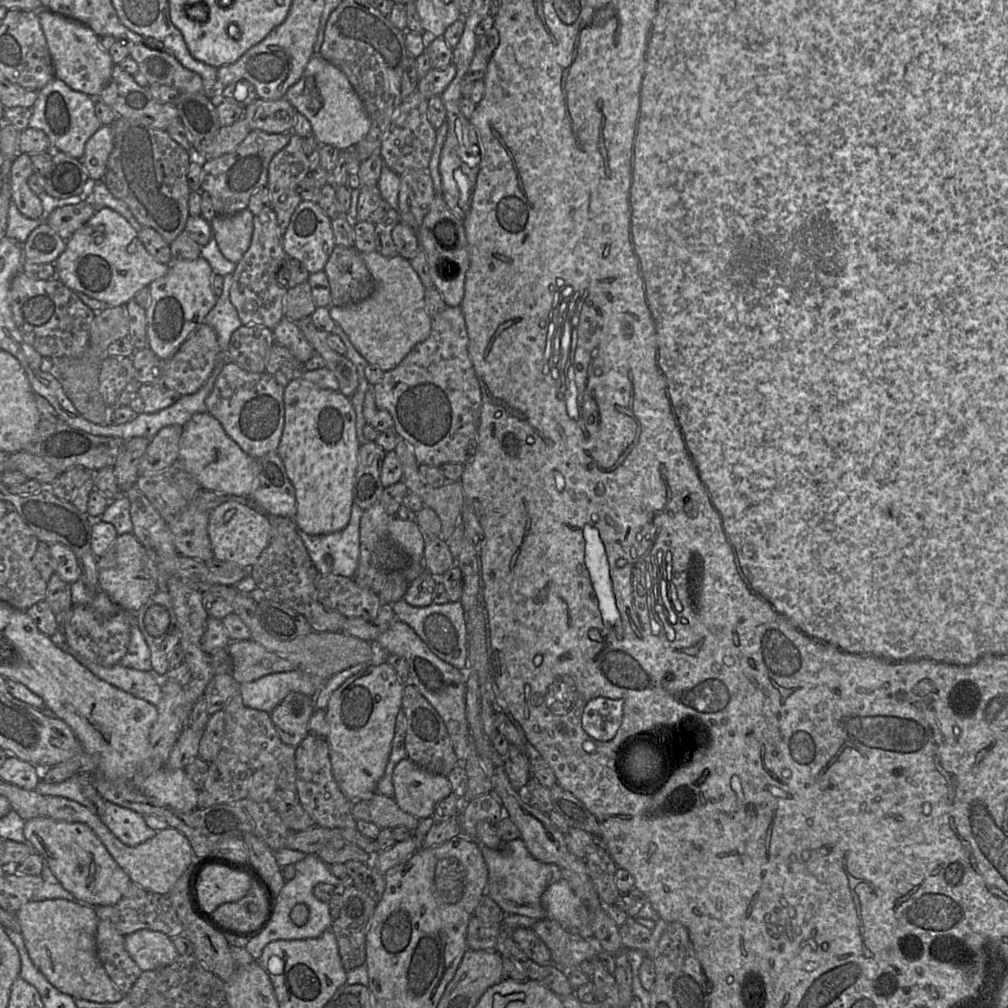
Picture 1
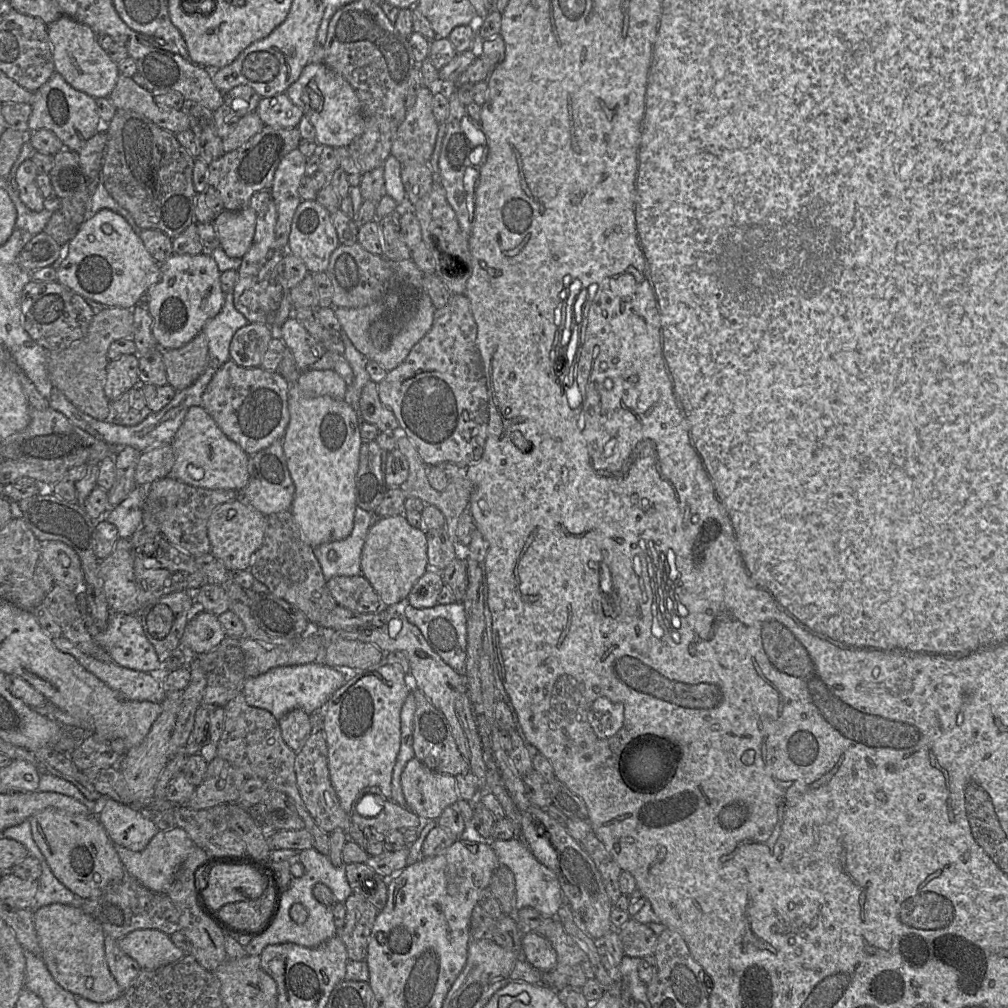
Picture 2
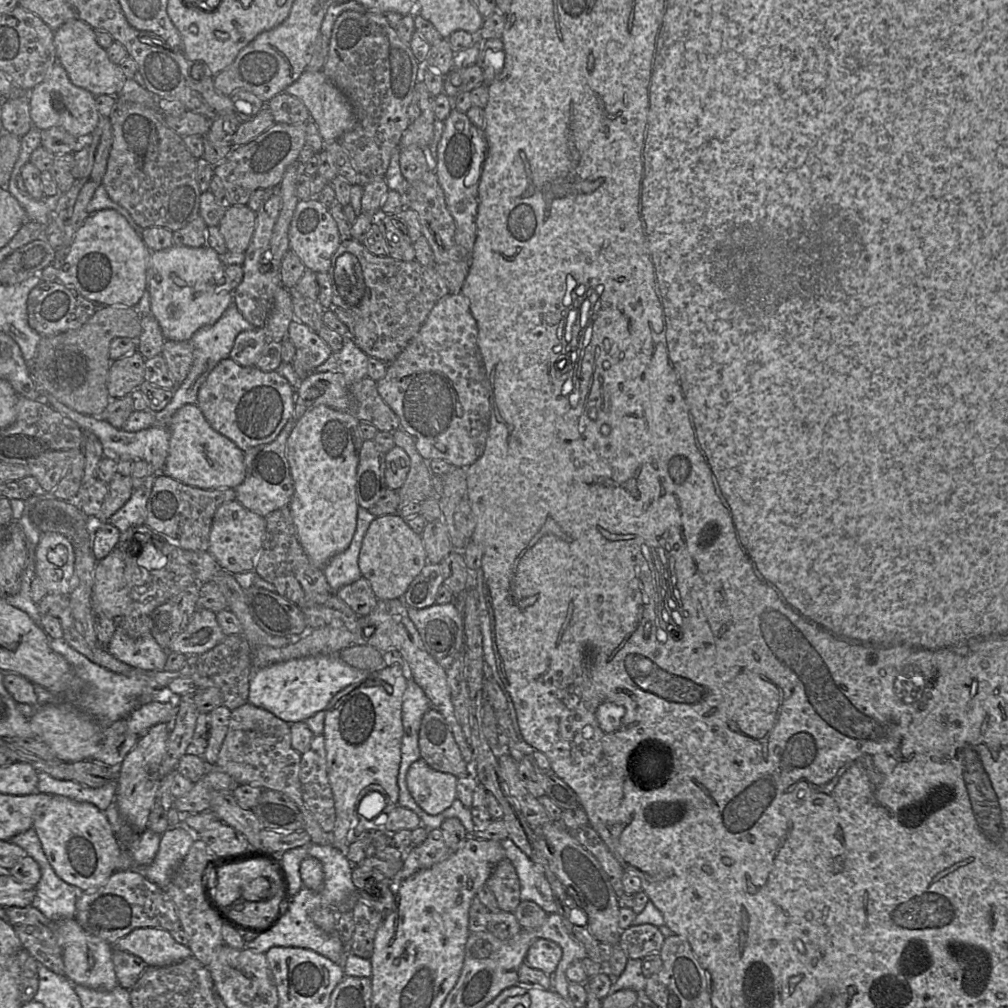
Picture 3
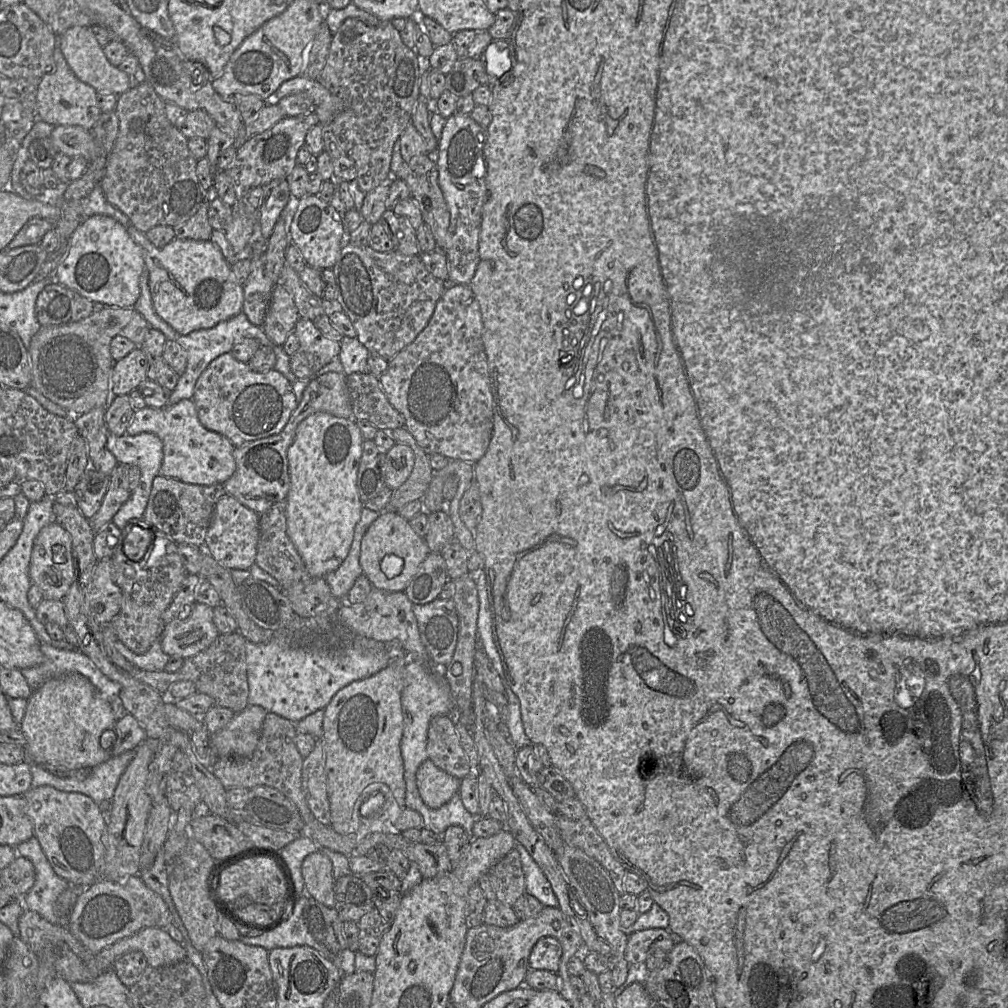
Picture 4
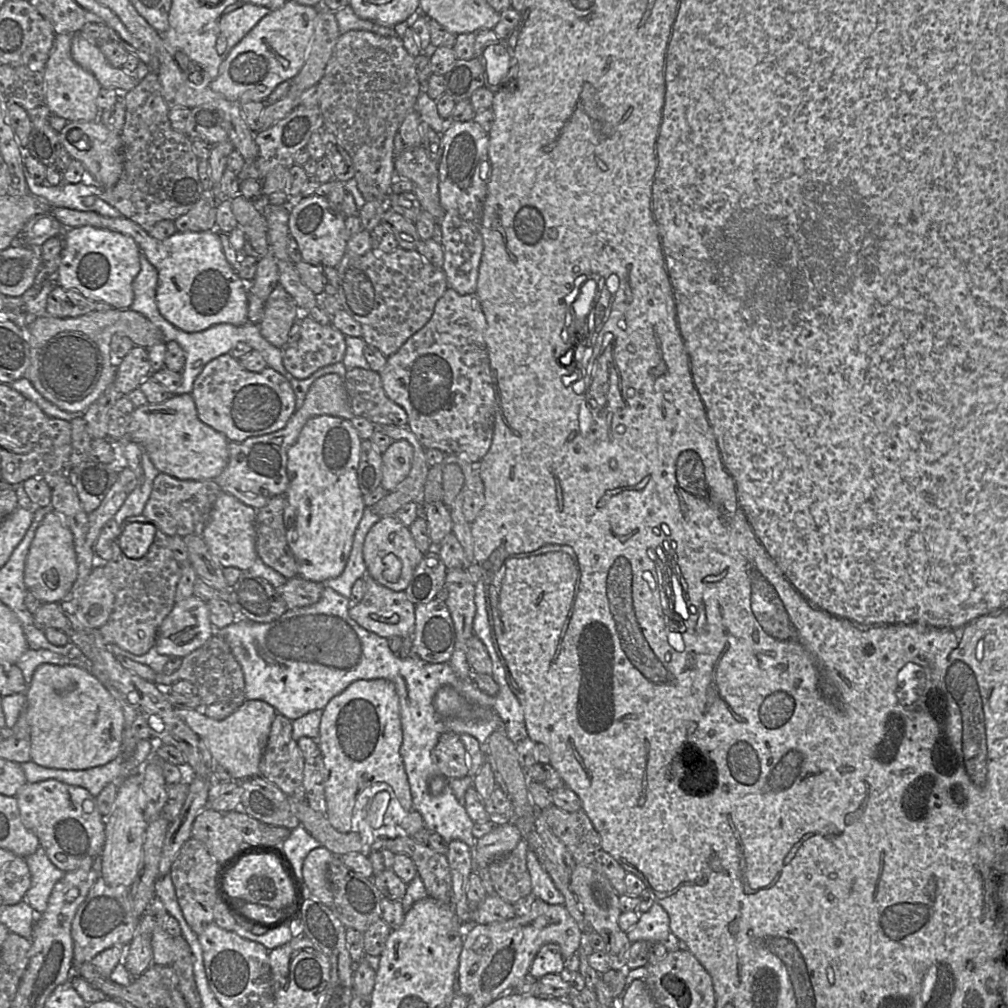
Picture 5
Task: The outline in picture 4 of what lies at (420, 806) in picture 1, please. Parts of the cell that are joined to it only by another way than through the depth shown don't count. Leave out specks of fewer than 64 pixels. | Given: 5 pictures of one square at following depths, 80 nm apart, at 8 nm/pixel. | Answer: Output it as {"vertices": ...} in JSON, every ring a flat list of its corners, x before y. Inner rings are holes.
{"vertices":[[427,759,416,772,416,785,423,802,431,809,438,809,459,791,460,780]]}

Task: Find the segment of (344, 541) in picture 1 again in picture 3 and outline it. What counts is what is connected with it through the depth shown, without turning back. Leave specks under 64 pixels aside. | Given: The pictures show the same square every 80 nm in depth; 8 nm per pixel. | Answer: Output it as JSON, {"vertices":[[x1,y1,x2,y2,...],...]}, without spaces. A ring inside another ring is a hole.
{"vertices":[[359,506,357,525,349,547,332,557,323,567,325,578,334,592,362,577,358,558,364,535,375,518,367,509]]}

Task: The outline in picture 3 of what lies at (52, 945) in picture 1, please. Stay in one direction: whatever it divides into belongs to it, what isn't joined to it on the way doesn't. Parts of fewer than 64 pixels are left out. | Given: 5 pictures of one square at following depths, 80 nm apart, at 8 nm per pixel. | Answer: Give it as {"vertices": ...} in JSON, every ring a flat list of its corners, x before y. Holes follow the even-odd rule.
{"vertices":[[75,918,54,922,54,934,62,949,64,976,72,984,82,985,97,991,110,991,119,985,112,962,112,945,87,933]]}

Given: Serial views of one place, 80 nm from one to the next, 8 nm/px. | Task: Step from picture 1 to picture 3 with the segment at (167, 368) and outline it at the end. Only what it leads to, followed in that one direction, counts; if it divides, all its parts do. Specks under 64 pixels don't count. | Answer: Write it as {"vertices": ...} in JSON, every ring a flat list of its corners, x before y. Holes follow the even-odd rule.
{"vertices":[[166,340,162,355,176,385,187,377,193,363,193,347,189,341]]}

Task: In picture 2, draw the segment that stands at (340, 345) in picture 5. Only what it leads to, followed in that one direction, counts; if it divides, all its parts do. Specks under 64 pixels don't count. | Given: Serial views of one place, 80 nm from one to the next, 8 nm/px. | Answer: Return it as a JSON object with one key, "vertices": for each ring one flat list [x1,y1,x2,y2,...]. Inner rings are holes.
{"vertices":[[294,316,288,318,275,335,292,351,299,371,311,370,310,367,327,351]]}

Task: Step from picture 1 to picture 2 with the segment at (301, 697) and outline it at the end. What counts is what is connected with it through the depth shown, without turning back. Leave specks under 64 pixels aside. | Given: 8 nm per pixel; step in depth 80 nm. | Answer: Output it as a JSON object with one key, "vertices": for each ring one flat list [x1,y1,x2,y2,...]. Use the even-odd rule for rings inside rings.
{"vertices":[[301,709,288,712,279,720,284,742,297,754,312,734,310,716]]}

